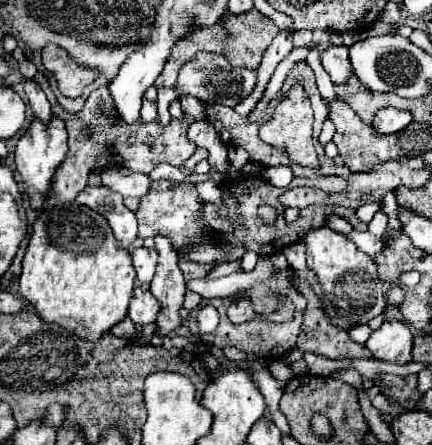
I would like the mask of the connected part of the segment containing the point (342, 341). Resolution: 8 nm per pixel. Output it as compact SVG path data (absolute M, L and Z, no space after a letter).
M293 273L291 281L297 285L297 291L307 297L307 307L303 313L303 325L297 337L297 347L301 351L311 351L317 355L325 355L329 359L341 357L365 357L369 359L369 351L353 343L345 331L339 331L329 323L329 317L323 313L317 295L309 287L307 279L301 279Z

